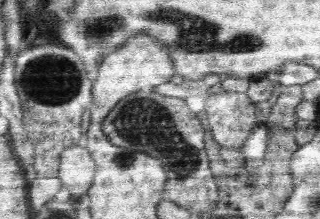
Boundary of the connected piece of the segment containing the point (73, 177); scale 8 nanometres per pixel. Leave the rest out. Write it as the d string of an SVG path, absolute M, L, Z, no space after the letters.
M83 144L66 147L59 158L58 178L74 198L90 188L95 175L95 162Z

